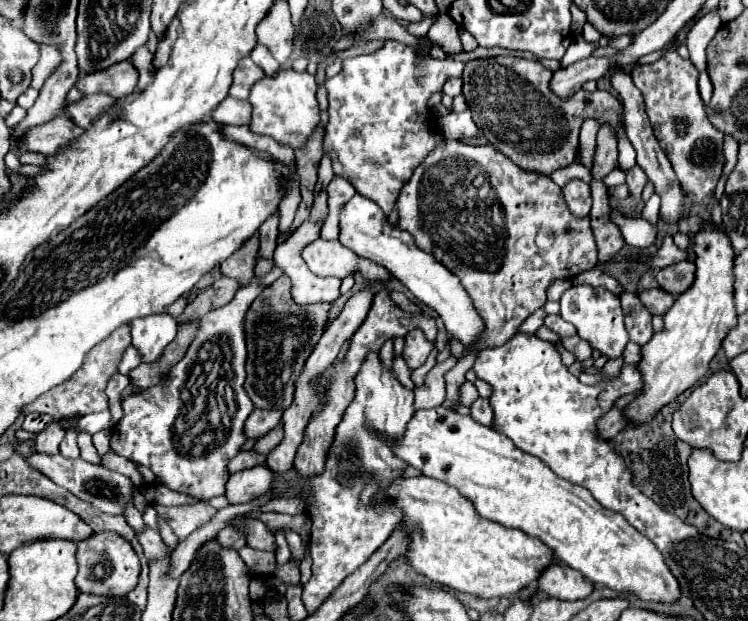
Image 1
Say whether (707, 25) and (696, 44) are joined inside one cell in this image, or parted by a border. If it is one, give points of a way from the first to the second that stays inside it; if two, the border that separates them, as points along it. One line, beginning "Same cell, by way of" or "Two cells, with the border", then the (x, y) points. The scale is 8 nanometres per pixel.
Same cell, by way of (697, 34)

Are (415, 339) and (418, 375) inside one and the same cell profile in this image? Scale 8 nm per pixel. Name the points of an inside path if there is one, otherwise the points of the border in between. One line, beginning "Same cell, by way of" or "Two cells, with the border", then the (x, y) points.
Two cells, with the border (413, 371), (416, 368), (423, 366), (426, 363), (428, 356), (436, 349)

